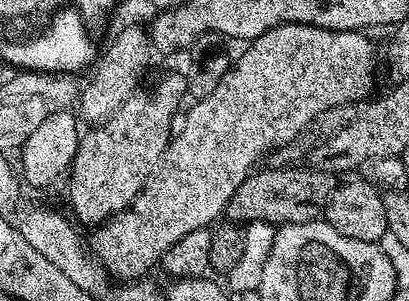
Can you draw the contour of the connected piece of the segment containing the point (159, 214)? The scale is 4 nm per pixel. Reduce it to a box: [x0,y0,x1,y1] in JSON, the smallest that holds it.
[90,23,378,281]

